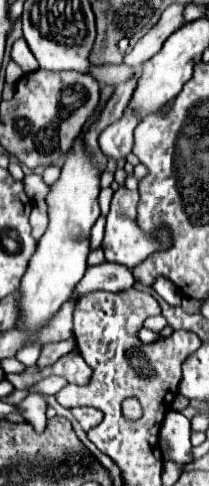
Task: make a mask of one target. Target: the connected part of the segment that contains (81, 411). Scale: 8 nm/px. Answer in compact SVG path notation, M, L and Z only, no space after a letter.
M77 407L77 409L71 409L71 413L75 415L75 419L81 423L81 427L85 431L89 431L91 427L95 427L101 419L103 419L103 413L93 409L93 407Z

